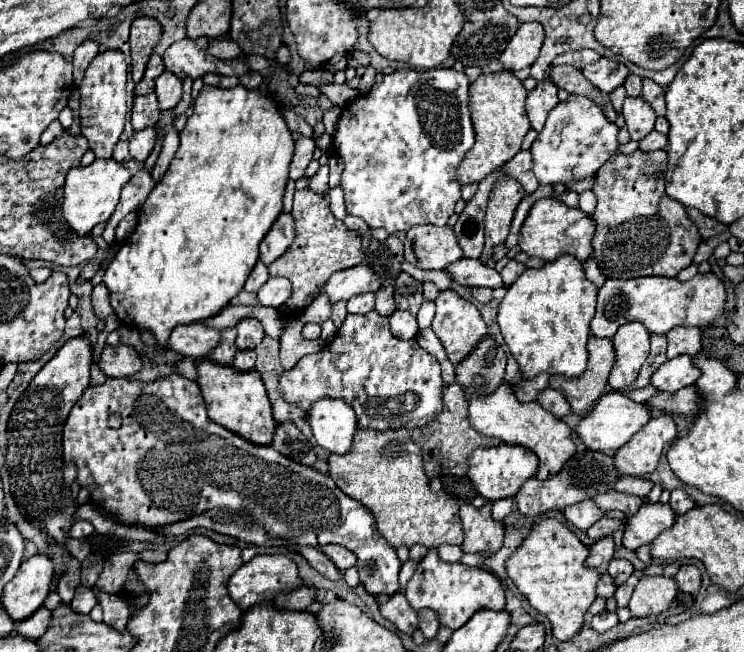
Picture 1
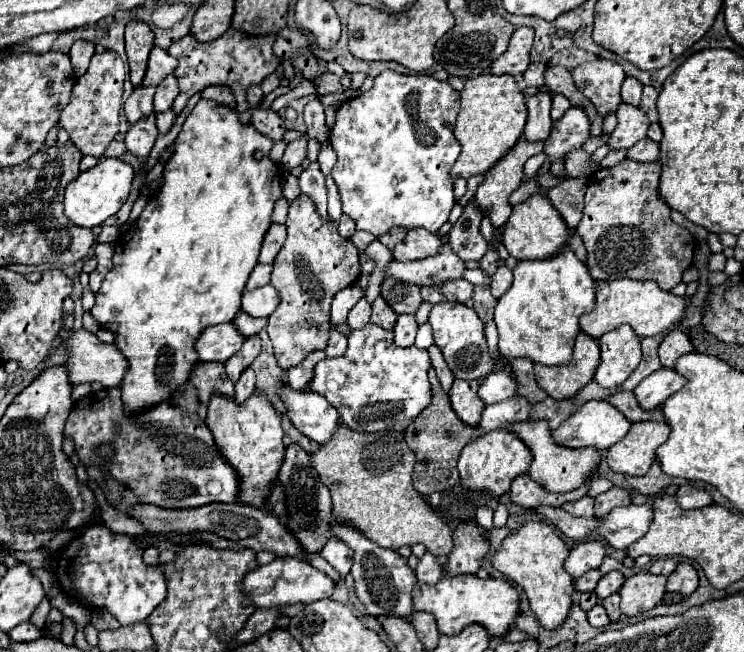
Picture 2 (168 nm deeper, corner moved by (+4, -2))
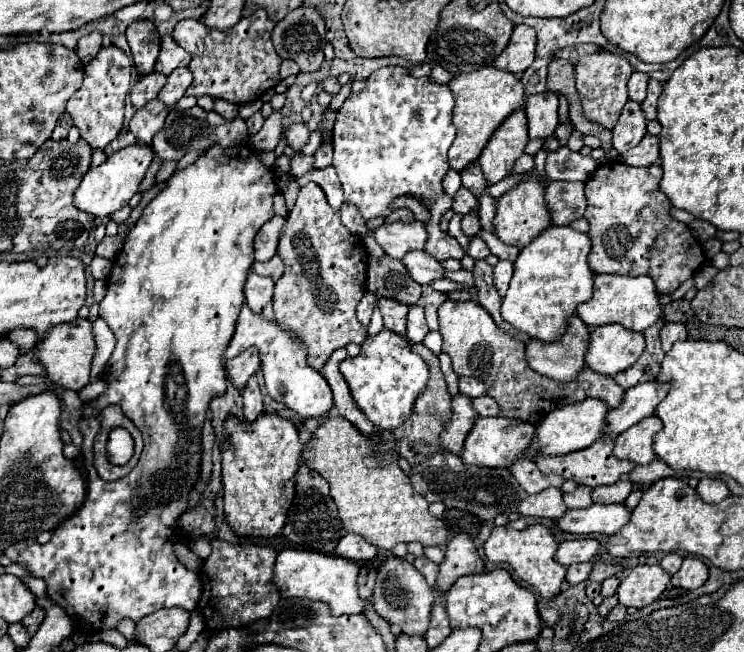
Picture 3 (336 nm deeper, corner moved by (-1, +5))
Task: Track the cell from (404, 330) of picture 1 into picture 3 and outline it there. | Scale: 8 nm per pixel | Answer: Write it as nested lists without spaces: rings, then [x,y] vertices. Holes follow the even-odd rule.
[[[409,306],[409,314],[407,314],[407,340],[417,344],[417,342],[423,342],[425,334],[429,332],[429,326],[425,322],[425,316],[423,316],[423,308],[421,306]]]

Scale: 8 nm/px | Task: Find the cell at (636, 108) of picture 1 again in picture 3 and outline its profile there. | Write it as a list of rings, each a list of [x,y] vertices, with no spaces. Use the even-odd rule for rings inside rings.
[[[629,100],[623,106],[623,112],[613,128],[613,148],[619,154],[623,154],[629,148],[637,146],[645,134],[647,134],[647,120],[643,116],[641,104]]]

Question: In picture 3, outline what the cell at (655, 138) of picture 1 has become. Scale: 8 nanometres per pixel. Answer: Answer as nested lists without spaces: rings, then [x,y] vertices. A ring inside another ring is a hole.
[[[647,134],[635,148],[621,154],[621,162],[631,166],[651,166],[659,162],[659,136]]]

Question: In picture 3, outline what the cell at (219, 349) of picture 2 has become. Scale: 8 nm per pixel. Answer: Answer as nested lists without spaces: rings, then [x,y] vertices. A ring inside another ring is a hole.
[[[241,308],[241,314],[235,324],[235,332],[225,348],[225,359],[231,360],[241,354],[245,348],[257,346],[261,354],[261,370],[265,376],[265,388],[273,400],[281,400],[287,408],[295,410],[303,420],[307,418],[327,418],[329,410],[333,408],[333,394],[327,380],[313,368],[305,364],[305,350],[275,322],[263,318],[247,308]]]

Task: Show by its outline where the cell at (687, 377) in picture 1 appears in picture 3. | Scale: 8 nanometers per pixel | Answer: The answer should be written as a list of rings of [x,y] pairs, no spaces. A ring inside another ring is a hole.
[[[643,382],[639,386],[633,386],[625,390],[625,400],[621,402],[621,408],[613,408],[609,412],[609,432],[605,434],[619,434],[625,432],[631,424],[653,416],[657,404],[667,396],[671,384],[669,382]]]

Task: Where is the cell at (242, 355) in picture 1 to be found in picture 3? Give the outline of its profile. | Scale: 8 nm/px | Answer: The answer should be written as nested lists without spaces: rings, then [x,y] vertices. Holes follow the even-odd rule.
[[[257,376],[249,378],[249,384],[241,390],[245,402],[245,420],[255,420],[263,412],[263,396],[257,384]]]

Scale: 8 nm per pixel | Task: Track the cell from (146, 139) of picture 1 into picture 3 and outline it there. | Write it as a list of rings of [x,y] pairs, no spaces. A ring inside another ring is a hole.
[[[155,98],[145,108],[135,112],[135,116],[129,122],[129,130],[133,132],[139,144],[151,146],[151,140],[163,128],[167,114],[169,114],[169,108],[159,98]]]

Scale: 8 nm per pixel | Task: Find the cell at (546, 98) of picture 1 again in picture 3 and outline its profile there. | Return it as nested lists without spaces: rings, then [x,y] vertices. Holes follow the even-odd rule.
[[[541,92],[529,96],[525,106],[527,120],[529,120],[529,138],[545,140],[555,134],[555,128],[559,124],[557,108],[559,102],[557,102],[557,94],[553,92]]]

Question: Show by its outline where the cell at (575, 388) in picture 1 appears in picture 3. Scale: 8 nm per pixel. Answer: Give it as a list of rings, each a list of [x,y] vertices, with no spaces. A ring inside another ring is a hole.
[[[573,314],[569,332],[557,344],[541,344],[531,340],[527,344],[527,362],[539,374],[557,382],[571,382],[585,368],[585,354],[589,342],[589,328]]]

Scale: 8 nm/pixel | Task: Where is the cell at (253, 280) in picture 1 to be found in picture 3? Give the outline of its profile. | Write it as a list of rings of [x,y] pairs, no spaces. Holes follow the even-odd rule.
[[[273,256],[267,262],[255,262],[253,268],[251,268],[251,272],[259,274],[259,276],[269,276],[269,278],[277,280],[281,276],[281,272],[283,272],[283,262],[281,262],[279,256]]]

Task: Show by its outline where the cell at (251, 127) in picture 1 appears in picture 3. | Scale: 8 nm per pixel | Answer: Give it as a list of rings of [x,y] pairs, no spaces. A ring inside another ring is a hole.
[[[213,144],[211,148],[203,150],[201,156],[197,158],[195,164],[187,166],[185,170],[175,172],[169,178],[169,184],[147,204],[147,208],[143,210],[141,218],[137,220],[135,228],[129,232],[129,236],[125,238],[125,244],[121,248],[121,252],[115,258],[115,266],[111,268],[111,274],[107,278],[107,294],[103,298],[103,302],[99,304],[99,316],[109,324],[109,328],[115,332],[117,336],[117,346],[105,366],[105,374],[103,380],[109,384],[109,388],[97,398],[93,400],[93,404],[101,410],[107,404],[121,404],[125,416],[141,430],[143,438],[145,438],[145,448],[143,454],[139,458],[139,464],[135,466],[135,470],[131,474],[127,474],[121,480],[115,482],[105,482],[105,480],[97,480],[97,472],[93,466],[93,438],[99,432],[101,424],[97,418],[83,418],[79,422],[79,428],[85,436],[83,442],[83,456],[85,456],[85,466],[87,466],[87,500],[81,506],[81,512],[77,512],[77,516],[71,516],[69,520],[65,520],[65,524],[61,524],[61,528],[57,528],[57,532],[53,532],[51,540],[47,544],[31,544],[29,548],[21,550],[19,562],[23,566],[27,566],[33,576],[39,576],[47,582],[47,590],[51,600],[61,606],[71,618],[75,620],[87,620],[91,630],[103,630],[103,628],[115,628],[115,622],[121,618],[131,618],[133,622],[141,620],[143,616],[161,610],[161,608],[173,608],[173,606],[181,606],[187,608],[189,612],[197,606],[199,594],[201,594],[201,582],[197,572],[187,570],[173,554],[173,528],[177,526],[177,518],[183,514],[185,504],[187,504],[187,494],[189,490],[195,486],[195,482],[199,480],[199,468],[201,468],[201,444],[199,444],[199,434],[201,434],[201,424],[205,420],[205,412],[209,408],[209,400],[217,394],[217,392],[225,392],[225,366],[223,366],[223,352],[227,342],[233,336],[233,328],[235,328],[235,320],[237,320],[237,312],[241,310],[241,306],[245,304],[245,280],[247,274],[251,270],[251,264],[255,262],[255,252],[253,252],[253,242],[255,242],[255,234],[259,232],[259,228],[271,220],[273,212],[273,196],[279,192],[277,186],[277,178],[273,176],[273,172],[269,168],[265,168],[261,154],[253,154],[253,150],[239,146],[235,148],[237,154],[227,154],[219,144]]]

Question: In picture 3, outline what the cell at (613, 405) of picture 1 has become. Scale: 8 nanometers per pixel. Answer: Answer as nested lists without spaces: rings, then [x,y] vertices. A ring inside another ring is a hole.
[[[585,398],[583,402],[577,402],[573,406],[561,406],[551,410],[537,426],[535,438],[529,446],[529,454],[569,454],[575,450],[589,448],[597,438],[603,436],[603,430],[607,426],[607,414],[609,406],[603,400],[597,398]]]

